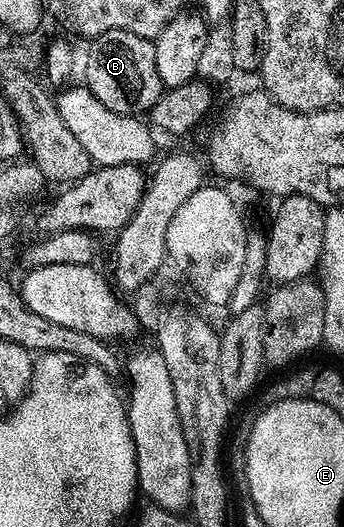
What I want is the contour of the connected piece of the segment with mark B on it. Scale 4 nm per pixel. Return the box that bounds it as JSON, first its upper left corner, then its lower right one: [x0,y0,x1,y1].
[84,29,164,116]

